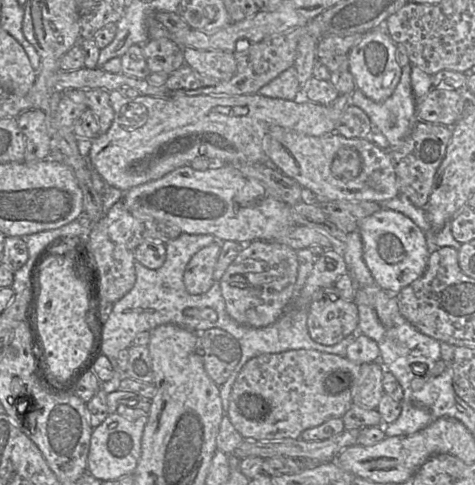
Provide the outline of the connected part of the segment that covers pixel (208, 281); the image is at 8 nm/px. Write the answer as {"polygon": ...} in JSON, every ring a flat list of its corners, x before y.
{"polygon":[[220,243,199,250,189,261,183,275,186,291,191,295,206,293,214,284,214,270,220,254]]}

